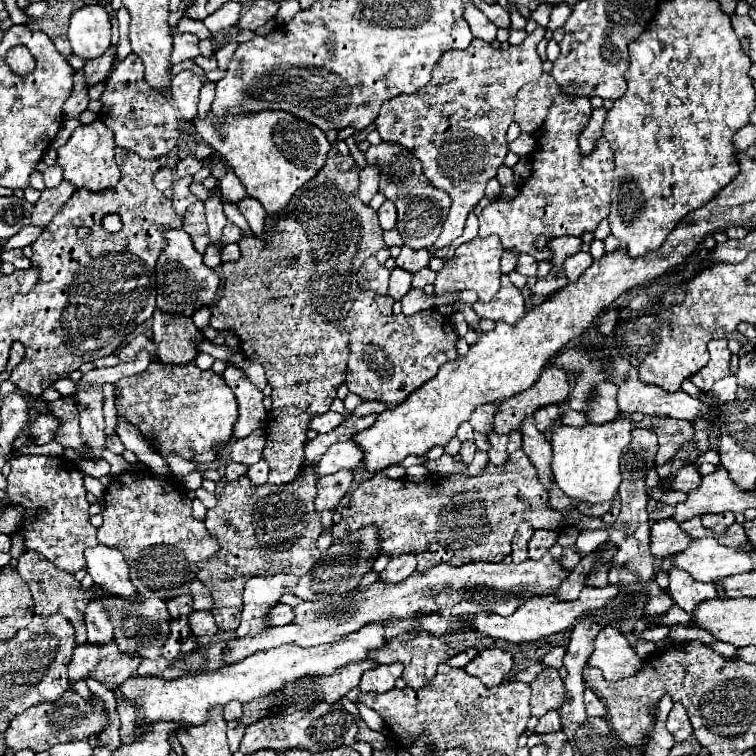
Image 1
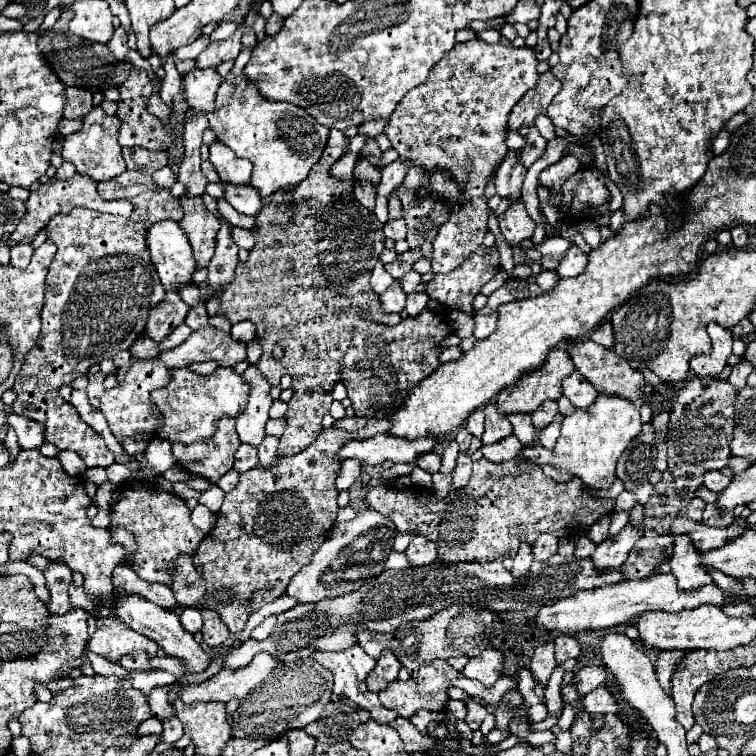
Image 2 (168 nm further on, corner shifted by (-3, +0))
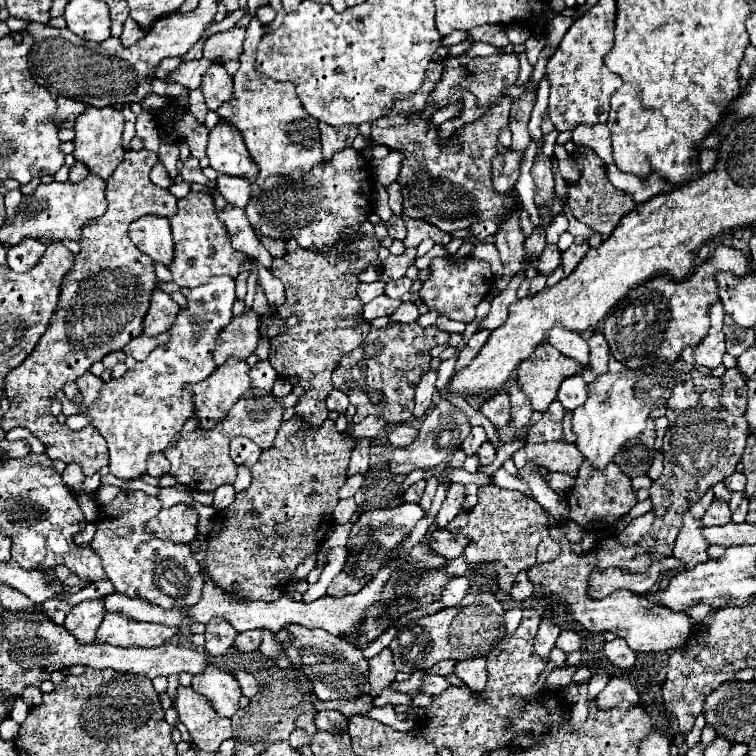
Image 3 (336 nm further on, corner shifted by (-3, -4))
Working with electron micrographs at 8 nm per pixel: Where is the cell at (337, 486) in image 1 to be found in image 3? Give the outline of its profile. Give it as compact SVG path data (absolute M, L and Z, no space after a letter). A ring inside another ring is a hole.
M362 439L362 441L352 449L350 467L348 467L348 477L352 477L352 475L366 475L366 471L370 469L368 449L370 449L370 441L368 441L368 439Z

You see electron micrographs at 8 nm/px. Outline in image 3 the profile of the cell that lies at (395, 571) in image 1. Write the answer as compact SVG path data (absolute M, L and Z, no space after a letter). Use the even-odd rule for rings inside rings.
M436 529L434 533L430 533L430 539L428 539L430 551L444 557L444 559L460 557L466 543L468 543L466 537L454 537L446 529Z

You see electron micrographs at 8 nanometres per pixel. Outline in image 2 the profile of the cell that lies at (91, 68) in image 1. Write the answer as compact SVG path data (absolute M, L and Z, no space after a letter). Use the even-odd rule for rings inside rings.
M122 25L114 31L114 35L108 41L108 45L110 45L110 51L114 53L116 59L124 59L126 57L126 53L128 53L128 33L126 33L126 29Z

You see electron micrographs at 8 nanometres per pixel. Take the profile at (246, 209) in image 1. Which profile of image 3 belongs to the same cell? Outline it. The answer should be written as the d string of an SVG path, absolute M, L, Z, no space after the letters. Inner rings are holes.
M218 175L216 187L222 193L222 197L228 201L228 205L246 209L248 201L250 201L250 181L248 179L242 179L242 177L238 179L238 177L230 177L230 175Z

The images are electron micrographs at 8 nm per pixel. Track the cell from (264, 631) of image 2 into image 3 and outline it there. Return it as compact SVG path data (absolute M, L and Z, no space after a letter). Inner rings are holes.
M252 629L246 633L238 633L238 637L234 639L234 647L240 651L256 651L262 643L262 629Z

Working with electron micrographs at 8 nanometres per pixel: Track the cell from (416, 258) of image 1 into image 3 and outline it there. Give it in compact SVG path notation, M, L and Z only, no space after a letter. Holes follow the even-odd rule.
M406 249L400 257L394 257L390 255L386 261L378 261L374 265L370 265L364 273L360 273L360 281L362 283L370 283L370 281L396 281L400 277L404 277L406 269L414 263L416 259L416 249Z

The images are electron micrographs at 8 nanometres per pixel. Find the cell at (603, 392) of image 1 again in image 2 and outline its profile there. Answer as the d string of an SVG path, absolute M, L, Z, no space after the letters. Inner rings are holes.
M574 371L566 379L562 379L562 395L566 395L574 407L588 409L596 399L598 391L588 381L584 381L584 377L578 371Z

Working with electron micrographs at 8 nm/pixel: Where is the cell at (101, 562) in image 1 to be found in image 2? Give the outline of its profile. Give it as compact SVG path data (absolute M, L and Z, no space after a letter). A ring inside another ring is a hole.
M118 591L118 607L116 607L116 613L118 613L118 619L122 619L130 629L154 639L168 655L174 655L178 659L182 659L186 663L186 671L188 673L202 673L208 669L210 665L210 657L208 653L196 643L196 639L186 633L186 629L182 629L182 623L178 619L176 613L172 611L166 611L154 603L150 603L148 599L136 595L136 593L124 593L124 591Z

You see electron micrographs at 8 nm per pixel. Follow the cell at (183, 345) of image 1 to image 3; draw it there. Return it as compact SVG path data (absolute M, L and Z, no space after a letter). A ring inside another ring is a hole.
M156 289L154 297L150 301L146 319L144 319L144 333L150 337L156 337L164 331L170 331L178 313L180 313L178 303L174 303L172 297L168 293L164 293L162 289Z

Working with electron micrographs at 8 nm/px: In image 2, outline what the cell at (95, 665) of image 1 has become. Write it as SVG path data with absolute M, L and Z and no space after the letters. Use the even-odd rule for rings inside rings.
M102 617L96 621L96 631L88 641L88 649L110 659L118 661L122 655L134 651L134 649L146 649L150 657L162 655L162 647L154 645L154 641L142 637L142 633L136 633L128 625L122 625L118 617Z

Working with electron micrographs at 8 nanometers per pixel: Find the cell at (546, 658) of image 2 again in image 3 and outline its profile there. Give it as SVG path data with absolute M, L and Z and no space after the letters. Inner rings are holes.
M544 619L540 623L538 635L534 639L534 649L536 649L536 653L540 655L542 661L546 661L546 663L550 661L550 651L554 649L558 635L560 635L560 627L554 625L550 619Z

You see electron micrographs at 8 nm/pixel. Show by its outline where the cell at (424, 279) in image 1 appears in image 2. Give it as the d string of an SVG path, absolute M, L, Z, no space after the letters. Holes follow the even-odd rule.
M416 271L406 273L406 275L400 279L402 291L404 291L404 293L414 293L414 289L416 289L416 287L418 287L418 283L420 283L420 279L422 279L422 275L420 275L420 273L416 273Z

